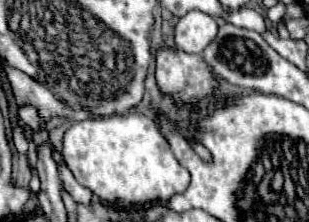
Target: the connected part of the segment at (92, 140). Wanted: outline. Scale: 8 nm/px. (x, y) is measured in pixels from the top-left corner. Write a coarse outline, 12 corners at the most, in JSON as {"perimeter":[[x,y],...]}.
{"perimeter":[[74,122],[62,156],[108,204],[168,202],[190,182],[156,122]]}

